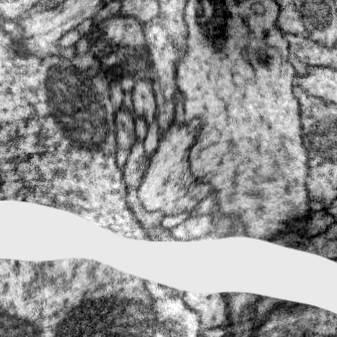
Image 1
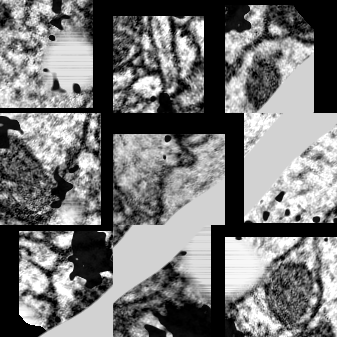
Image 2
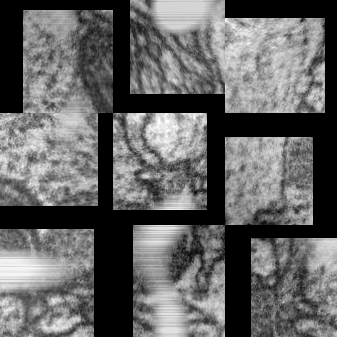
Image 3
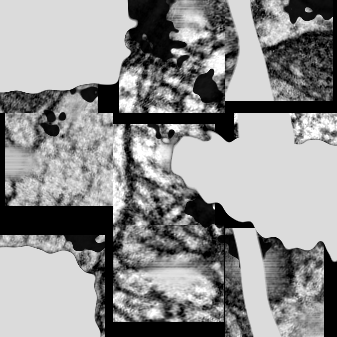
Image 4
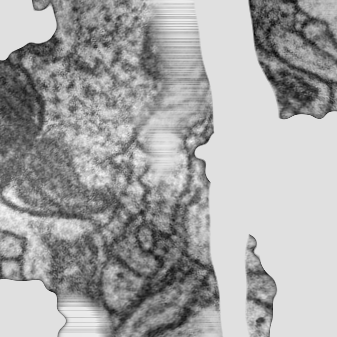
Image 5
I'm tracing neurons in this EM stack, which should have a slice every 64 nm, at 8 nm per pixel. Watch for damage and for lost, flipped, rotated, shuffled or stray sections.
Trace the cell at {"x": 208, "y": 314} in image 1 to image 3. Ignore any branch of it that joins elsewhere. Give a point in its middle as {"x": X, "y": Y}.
{"x": 258, "y": 257}

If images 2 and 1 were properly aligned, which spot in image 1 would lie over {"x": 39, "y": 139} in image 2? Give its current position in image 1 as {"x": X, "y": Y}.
{"x": 95, "y": 275}

